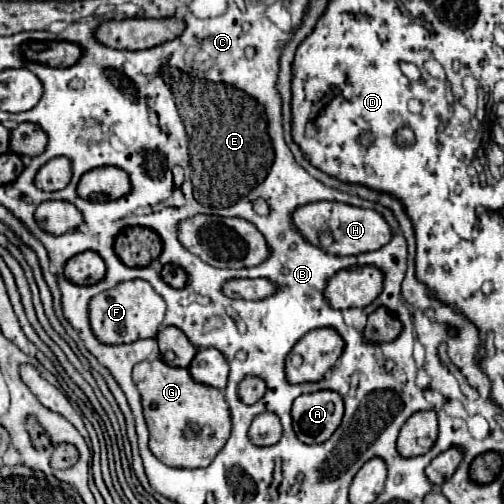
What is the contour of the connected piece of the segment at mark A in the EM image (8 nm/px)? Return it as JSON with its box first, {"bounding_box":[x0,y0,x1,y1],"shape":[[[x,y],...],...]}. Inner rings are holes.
{"bounding_box":[293,390,343,444],"shape":[[[321,390],[303,394],[293,402],[293,430],[305,444],[321,444],[331,438],[343,418],[343,398],[337,392]]]}

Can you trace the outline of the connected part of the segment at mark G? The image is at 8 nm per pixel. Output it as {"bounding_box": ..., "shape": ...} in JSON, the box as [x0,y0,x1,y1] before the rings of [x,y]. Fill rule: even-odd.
{"bounding_box":[133,358,231,466],"shape":[[[161,358],[135,364],[133,382],[141,392],[143,414],[149,428],[149,450],[167,466],[209,466],[231,434],[231,414],[223,392],[195,382],[187,368],[167,366]],[[187,426],[199,428],[199,434],[185,436],[183,432],[187,430]]]}

